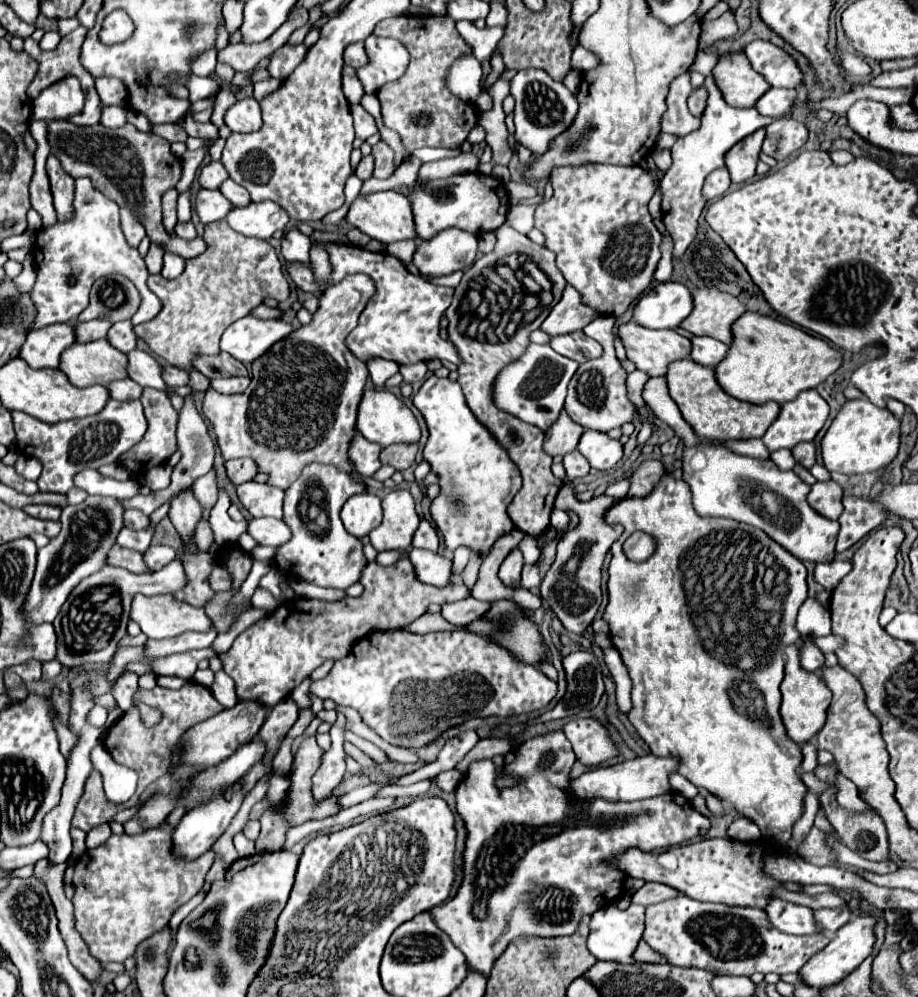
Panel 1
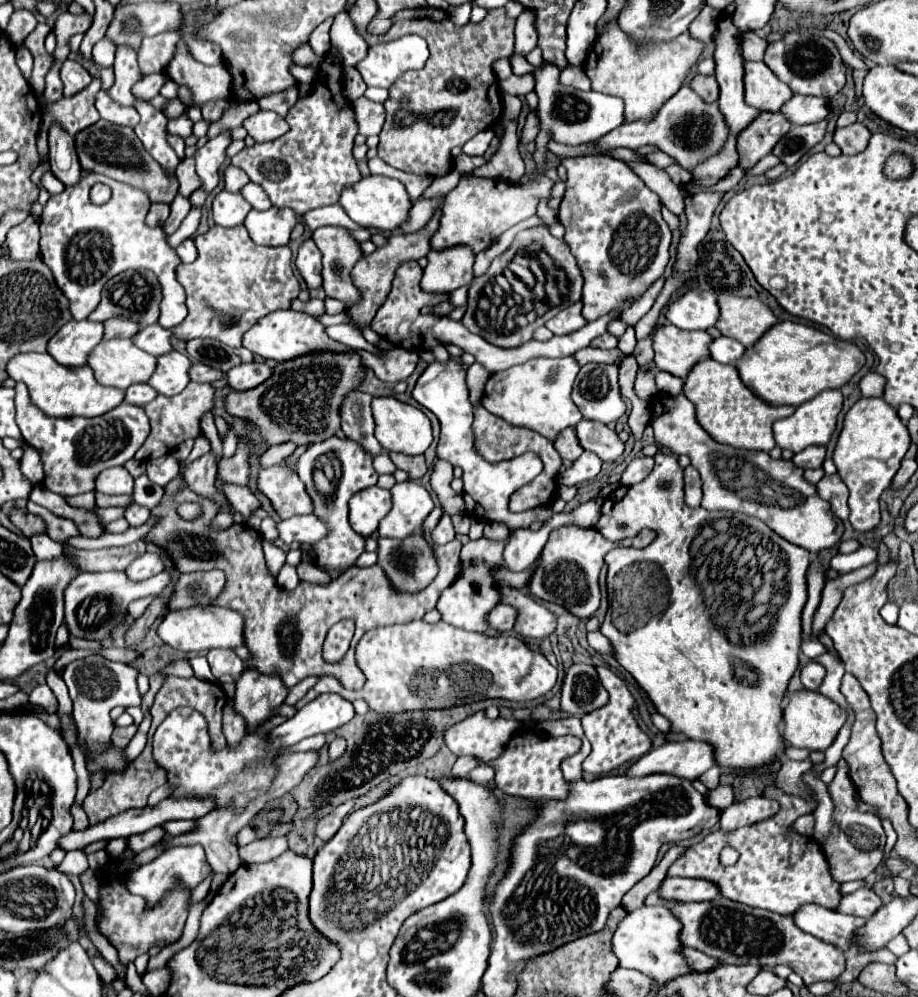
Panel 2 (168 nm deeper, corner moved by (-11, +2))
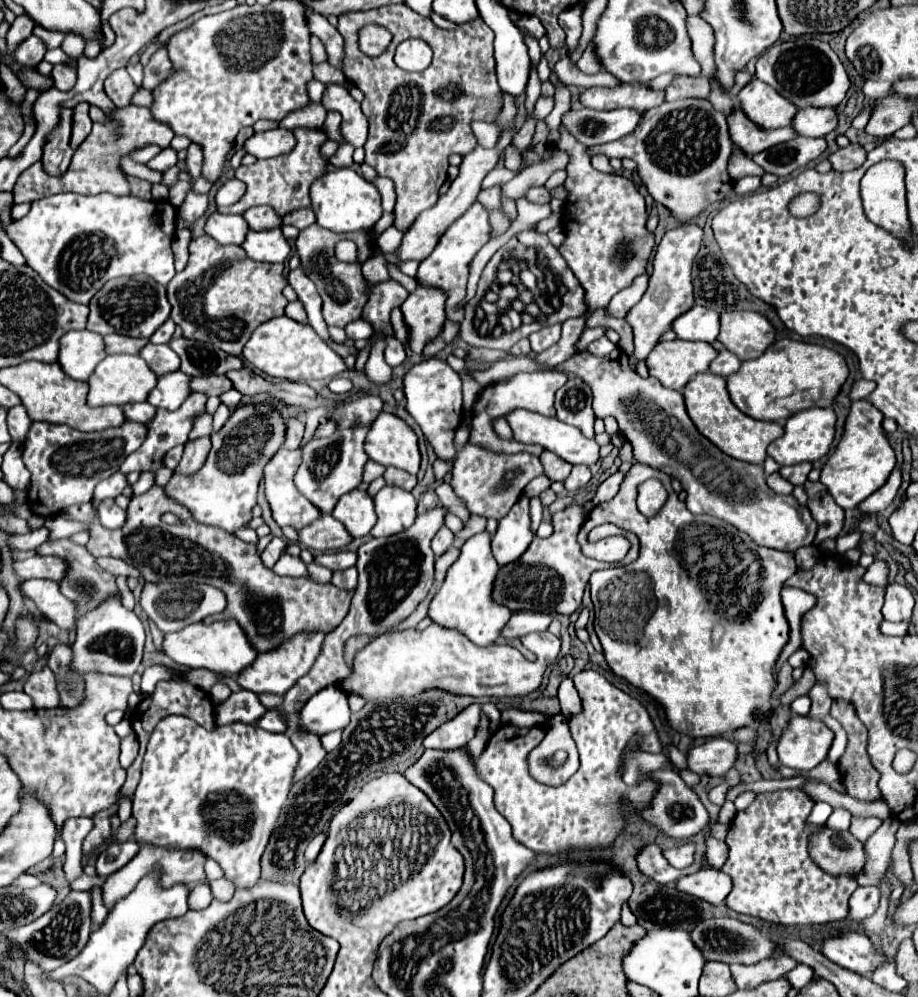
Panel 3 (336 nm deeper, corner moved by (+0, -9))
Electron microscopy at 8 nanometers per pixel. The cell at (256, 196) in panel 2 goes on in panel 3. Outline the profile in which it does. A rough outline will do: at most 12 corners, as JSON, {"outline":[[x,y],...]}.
{"outline":[[254,206],[244,214],[252,230],[282,226],[270,206]]}

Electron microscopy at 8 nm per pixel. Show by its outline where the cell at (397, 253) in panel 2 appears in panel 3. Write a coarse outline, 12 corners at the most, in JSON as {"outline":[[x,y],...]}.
{"outline":[[502,92],[494,148],[462,156],[450,190],[404,234],[400,260],[424,260],[512,142],[516,98]]}

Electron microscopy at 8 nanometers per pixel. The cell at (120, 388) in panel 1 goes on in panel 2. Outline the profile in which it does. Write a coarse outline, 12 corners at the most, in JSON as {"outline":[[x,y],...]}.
{"outline":[[131,385],[125,401],[147,405],[157,397],[151,385]]}

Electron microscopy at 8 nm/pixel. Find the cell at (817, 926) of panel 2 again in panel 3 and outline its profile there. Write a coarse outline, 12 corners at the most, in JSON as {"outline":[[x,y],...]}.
{"outline":[[858,932],[824,940],[820,952],[866,978],[888,960]]}

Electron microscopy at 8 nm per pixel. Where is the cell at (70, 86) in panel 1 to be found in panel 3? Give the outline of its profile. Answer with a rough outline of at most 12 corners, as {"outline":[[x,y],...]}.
{"outline":[[56,64],[54,86],[62,92],[74,88],[76,66]]}

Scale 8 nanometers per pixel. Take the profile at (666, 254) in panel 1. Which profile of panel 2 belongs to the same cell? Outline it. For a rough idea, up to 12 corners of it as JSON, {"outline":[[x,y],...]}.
{"outline":[[665,277],[651,285],[639,301],[621,315],[623,321],[635,325],[653,307],[663,291]]}

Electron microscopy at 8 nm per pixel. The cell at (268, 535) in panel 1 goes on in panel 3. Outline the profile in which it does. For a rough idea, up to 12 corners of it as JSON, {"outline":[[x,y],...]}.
{"outline":[[324,514],[298,532],[312,550],[328,552],[354,538],[334,516]]}

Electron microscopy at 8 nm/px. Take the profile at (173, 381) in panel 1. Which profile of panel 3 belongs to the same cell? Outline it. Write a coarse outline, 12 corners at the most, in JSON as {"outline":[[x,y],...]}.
{"outline":[[226,376],[192,378],[192,392],[220,396],[232,384]]}

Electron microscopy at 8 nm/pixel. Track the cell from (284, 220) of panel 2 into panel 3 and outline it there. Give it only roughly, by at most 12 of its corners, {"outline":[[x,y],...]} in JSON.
{"outline":[[250,230],[242,244],[256,262],[286,262],[282,230]]}

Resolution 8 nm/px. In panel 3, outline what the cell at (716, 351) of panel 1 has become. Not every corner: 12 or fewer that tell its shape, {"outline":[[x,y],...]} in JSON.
{"outline":[[722,350],[710,364],[710,372],[722,378],[734,374],[742,360]]}

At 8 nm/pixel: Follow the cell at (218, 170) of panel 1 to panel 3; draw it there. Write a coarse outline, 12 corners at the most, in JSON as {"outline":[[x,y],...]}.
{"outline":[[226,180],[216,194],[218,206],[232,206],[244,196],[246,184]]}

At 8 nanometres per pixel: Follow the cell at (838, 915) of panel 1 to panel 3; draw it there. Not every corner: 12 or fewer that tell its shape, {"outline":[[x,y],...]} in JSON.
{"outline":[[858,886],[850,896],[850,918],[872,916],[880,902],[878,886]]}

